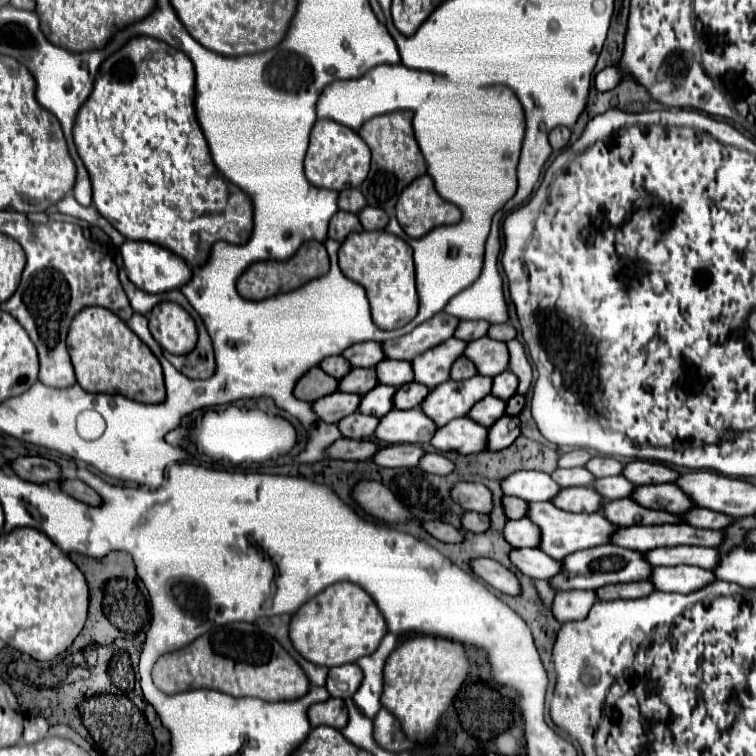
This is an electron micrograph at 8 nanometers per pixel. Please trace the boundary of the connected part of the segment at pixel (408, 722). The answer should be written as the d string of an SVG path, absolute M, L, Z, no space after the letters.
M413 637L399 645L385 663L383 669L383 693L381 705L393 713L407 739L425 741L437 727L439 717L445 713L461 683L469 671L469 661L465 657L463 645L449 639L435 637Z

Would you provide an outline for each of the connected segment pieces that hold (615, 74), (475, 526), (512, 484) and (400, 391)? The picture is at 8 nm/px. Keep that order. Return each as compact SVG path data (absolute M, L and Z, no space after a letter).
M607 67L607 69L603 69L601 73L595 75L595 89L601 91L601 93L611 91L619 83L621 75L623 75L623 67Z
M465 511L461 515L461 525L463 525L465 531L483 533L489 527L489 517L481 515L481 513L475 513L475 511Z
M515 471L501 479L503 495L515 495L525 501L551 501L559 487L557 483L541 471Z
M415 381L405 383L405 385L397 387L397 391L393 395L393 407L395 409L413 409L425 399L427 393L429 393L429 389L421 383L415 383Z

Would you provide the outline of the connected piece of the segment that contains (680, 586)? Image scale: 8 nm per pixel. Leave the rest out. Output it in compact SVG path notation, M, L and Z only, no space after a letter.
M677 565L677 567L653 567L649 581L657 591L675 591L675 593L689 593L697 591L705 583L711 583L715 575L701 567Z

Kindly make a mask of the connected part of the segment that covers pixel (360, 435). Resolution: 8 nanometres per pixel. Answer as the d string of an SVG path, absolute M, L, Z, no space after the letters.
M353 413L353 415L347 415L345 419L341 419L337 423L337 427L339 427L343 437L349 437L349 439L367 439L367 437L373 437L373 431L375 431L377 423L379 423L377 417Z

